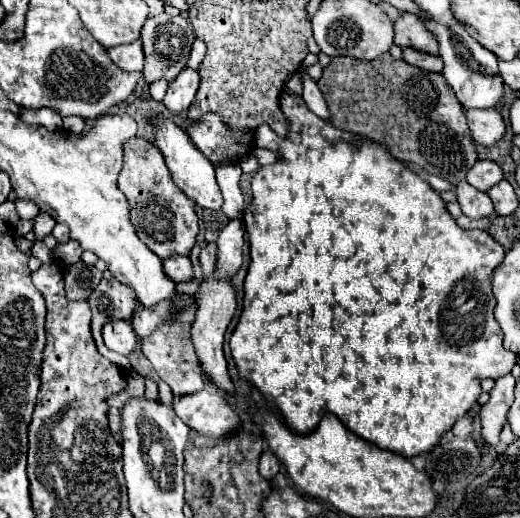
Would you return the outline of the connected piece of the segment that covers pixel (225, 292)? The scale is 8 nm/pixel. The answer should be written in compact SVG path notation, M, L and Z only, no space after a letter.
M206 243L204 249L200 251L200 265L204 269L204 275L206 275L206 281L200 285L198 293L194 295L196 303L198 303L198 313L196 313L196 321L192 325L192 341L194 341L194 349L196 349L196 355L198 355L198 361L200 361L200 367L204 371L204 375L214 381L214 385L226 393L234 393L234 385L230 381L230 375L228 375L228 367L226 367L226 359L224 359L224 353L222 353L222 343L224 343L224 333L226 333L226 327L236 311L236 293L232 289L232 283L230 281L214 281L210 279L212 271L214 271L214 265L216 265L216 243Z

